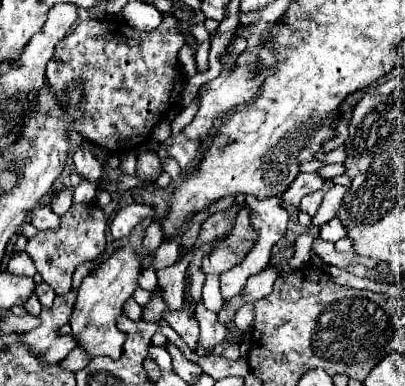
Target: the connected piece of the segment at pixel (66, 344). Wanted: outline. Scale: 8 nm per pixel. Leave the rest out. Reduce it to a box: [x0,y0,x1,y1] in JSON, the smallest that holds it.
[23,290,77,362]

